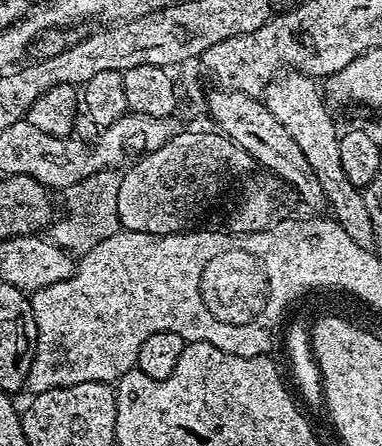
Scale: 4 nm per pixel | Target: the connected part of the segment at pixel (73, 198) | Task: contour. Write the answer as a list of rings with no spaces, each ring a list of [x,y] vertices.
[[[116,169],[101,170],[93,174],[85,182],[80,182],[64,191],[65,206],[69,211],[58,217],[48,227],[47,234],[59,248],[68,250],[74,256],[85,254],[95,244],[107,240],[107,236],[115,236],[121,229],[119,220],[119,184],[121,174]]]

